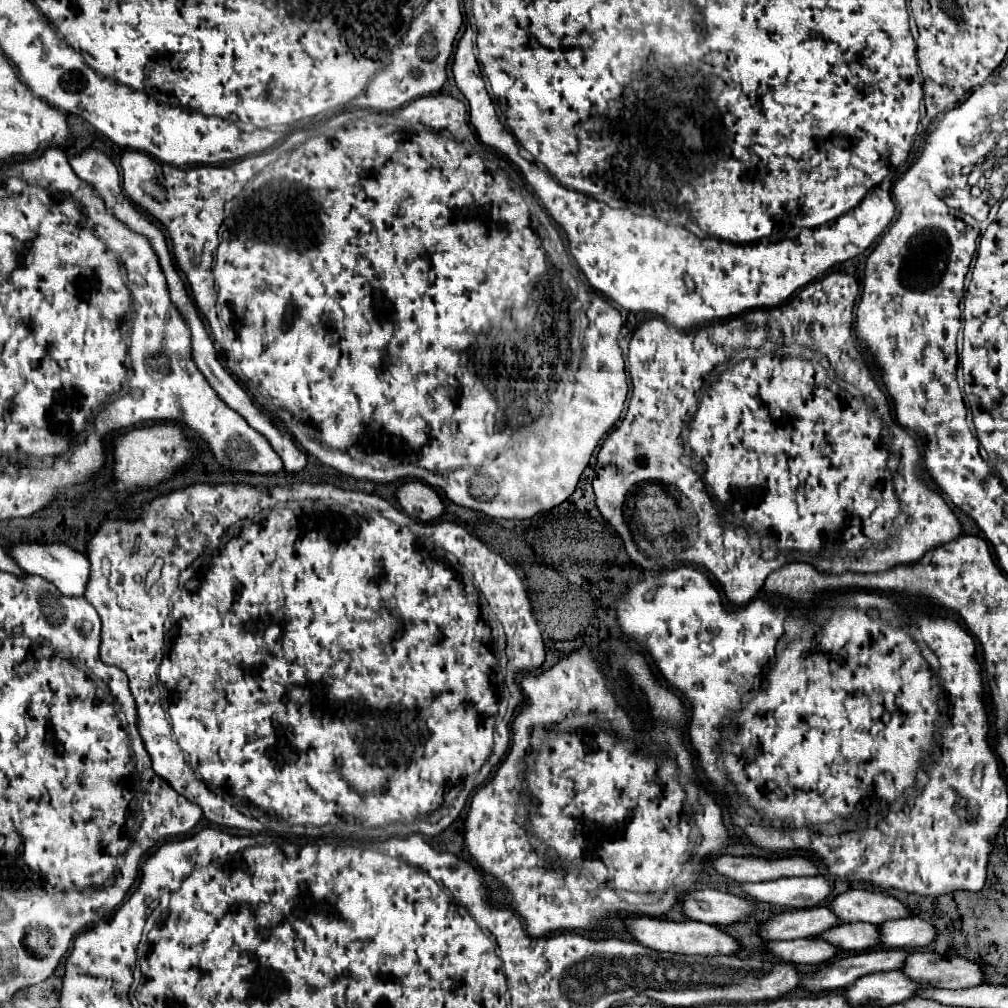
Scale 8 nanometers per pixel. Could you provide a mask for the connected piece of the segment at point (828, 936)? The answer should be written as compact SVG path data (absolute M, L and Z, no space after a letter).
M853 922L853 924L837 924L831 930L815 936L817 940L835 944L841 952L861 952L879 946L879 930L869 922Z

